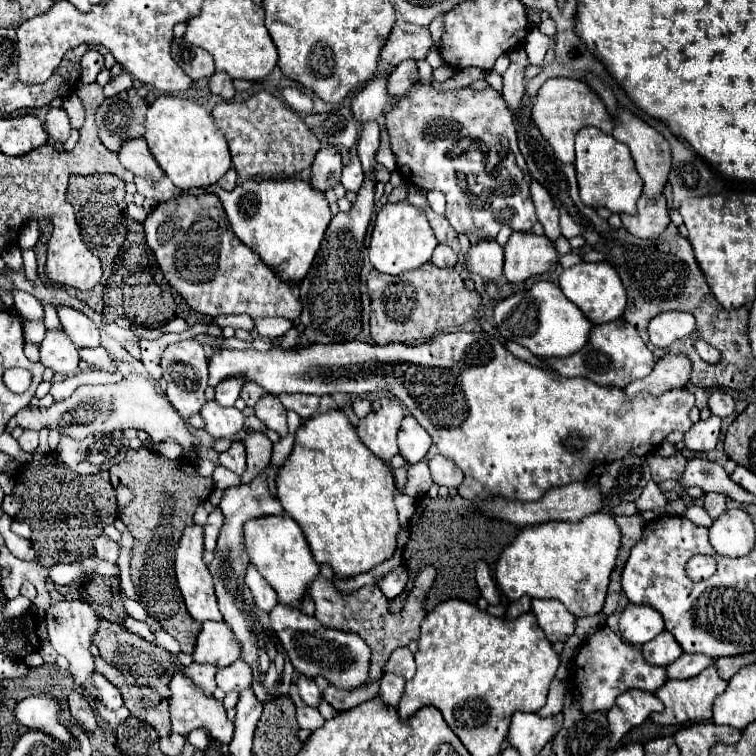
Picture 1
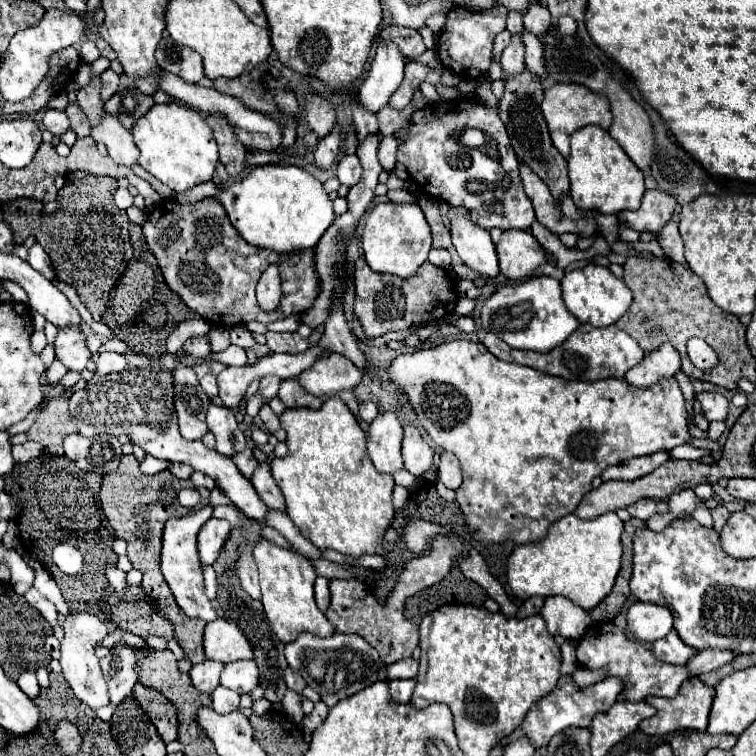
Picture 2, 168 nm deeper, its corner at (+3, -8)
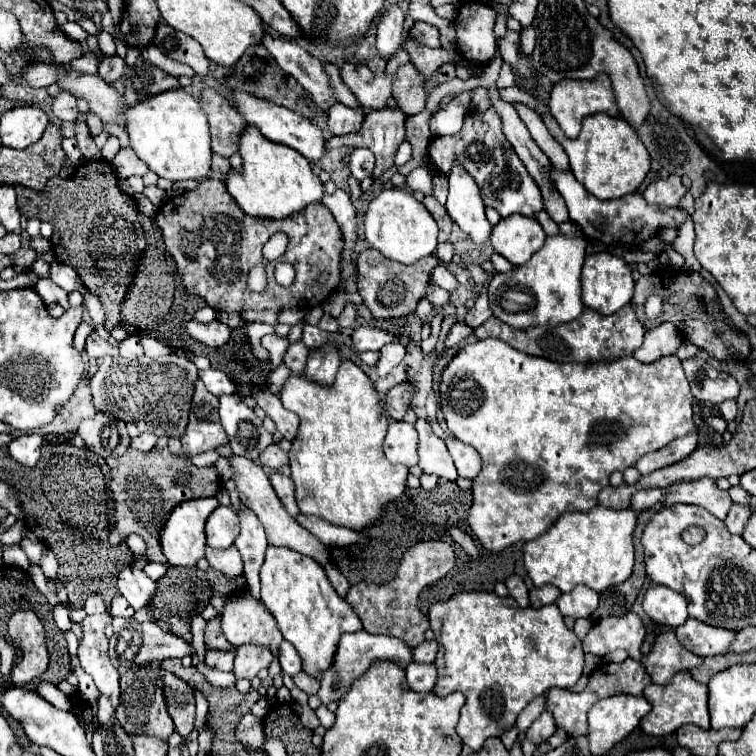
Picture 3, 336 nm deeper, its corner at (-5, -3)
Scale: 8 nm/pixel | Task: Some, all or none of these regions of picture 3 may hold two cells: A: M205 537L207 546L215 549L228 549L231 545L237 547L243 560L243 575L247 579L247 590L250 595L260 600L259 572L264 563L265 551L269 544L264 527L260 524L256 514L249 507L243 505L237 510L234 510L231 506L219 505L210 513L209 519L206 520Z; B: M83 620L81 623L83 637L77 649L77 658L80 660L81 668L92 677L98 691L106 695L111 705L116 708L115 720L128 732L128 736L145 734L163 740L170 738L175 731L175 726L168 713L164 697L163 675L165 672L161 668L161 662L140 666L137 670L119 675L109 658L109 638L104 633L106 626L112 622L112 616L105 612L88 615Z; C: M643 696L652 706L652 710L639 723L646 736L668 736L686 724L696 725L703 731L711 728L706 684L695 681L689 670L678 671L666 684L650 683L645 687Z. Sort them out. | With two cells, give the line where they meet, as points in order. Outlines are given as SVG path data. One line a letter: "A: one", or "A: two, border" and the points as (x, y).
A: two, border (237, 510), (238, 534), (233, 539), (233, 544)
B: two, border (121, 676), (118, 679), (120, 693), (117, 708)
C: one

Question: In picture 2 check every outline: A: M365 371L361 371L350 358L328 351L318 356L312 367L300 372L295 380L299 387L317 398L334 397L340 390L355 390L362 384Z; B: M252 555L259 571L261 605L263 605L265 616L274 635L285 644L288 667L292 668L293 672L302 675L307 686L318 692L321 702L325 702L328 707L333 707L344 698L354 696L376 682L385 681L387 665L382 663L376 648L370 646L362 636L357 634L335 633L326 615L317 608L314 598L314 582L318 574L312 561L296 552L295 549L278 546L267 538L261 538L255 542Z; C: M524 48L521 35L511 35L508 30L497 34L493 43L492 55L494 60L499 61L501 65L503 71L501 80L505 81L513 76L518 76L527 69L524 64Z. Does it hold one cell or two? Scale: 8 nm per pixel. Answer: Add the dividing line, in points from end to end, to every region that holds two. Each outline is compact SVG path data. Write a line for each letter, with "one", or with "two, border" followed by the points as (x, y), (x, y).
A: one
B: two, border (334, 633), (320, 636), (305, 630), (301, 631), (285, 645)
C: two, border (511, 35), (507, 46), (500, 54), (499, 61)

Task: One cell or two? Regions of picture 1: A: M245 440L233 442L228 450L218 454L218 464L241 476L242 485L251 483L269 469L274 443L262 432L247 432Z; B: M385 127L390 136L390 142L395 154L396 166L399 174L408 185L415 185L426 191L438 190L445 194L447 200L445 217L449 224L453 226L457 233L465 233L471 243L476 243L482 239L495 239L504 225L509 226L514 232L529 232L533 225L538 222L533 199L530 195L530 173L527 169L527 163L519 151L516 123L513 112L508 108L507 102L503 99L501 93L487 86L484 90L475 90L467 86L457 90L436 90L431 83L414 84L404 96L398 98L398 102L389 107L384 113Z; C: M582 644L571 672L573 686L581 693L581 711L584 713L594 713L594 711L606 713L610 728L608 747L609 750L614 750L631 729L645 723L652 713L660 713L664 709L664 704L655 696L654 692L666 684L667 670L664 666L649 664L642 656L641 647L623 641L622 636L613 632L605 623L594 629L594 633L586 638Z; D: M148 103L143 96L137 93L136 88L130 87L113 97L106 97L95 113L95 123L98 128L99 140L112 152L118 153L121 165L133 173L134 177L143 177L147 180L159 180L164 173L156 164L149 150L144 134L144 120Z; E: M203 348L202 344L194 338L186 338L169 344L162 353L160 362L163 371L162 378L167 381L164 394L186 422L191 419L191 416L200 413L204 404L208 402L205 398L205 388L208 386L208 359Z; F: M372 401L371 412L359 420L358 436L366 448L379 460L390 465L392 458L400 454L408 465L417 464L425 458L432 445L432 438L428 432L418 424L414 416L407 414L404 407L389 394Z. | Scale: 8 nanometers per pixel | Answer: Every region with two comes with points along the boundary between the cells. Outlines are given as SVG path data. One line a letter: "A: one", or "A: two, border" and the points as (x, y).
A: two, border (242, 441), (245, 447), (245, 468), (241, 475)
B: one
C: two, border (653, 693), (642, 689), (628, 689), (605, 712)
D: two, border (141, 137), (130, 136), (125, 139), (120, 144), (118, 152)
E: one
F: two, border (407, 414), (402, 419), (397, 433), (397, 446), (400, 453)

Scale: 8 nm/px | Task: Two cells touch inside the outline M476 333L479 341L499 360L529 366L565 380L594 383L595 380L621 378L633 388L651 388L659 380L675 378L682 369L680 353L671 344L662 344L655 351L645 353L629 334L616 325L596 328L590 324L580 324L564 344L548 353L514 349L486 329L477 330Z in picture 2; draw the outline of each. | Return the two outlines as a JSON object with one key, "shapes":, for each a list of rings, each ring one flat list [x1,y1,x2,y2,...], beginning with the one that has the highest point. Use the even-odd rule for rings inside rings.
{"shapes":[[[580,324,577,331,574,331,568,340,564,341,564,344,548,353,514,349,498,339,493,332,487,332,486,329,477,330,476,333,477,338,487,350,503,362,529,366,546,375,583,383,594,383,595,380,610,378,623,379,626,372,644,360,645,355,642,347,616,325,596,328,590,324]],[[665,343,655,351,645,353,644,360,626,372,623,379,633,388,651,388,659,380,675,378,681,369,680,353,671,344]]]}

